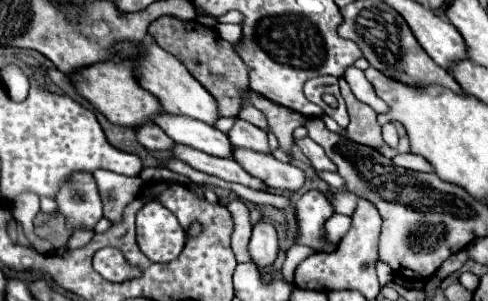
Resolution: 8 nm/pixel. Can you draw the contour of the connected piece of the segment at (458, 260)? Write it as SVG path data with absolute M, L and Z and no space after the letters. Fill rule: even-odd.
M460 251L460 253L456 253L456 255L452 255L450 259L446 259L442 265L440 265L440 269L436 271L436 277L440 277L440 279L446 279L450 273L454 273L454 271L458 271L464 263L468 261L468 257L466 257L466 251Z

